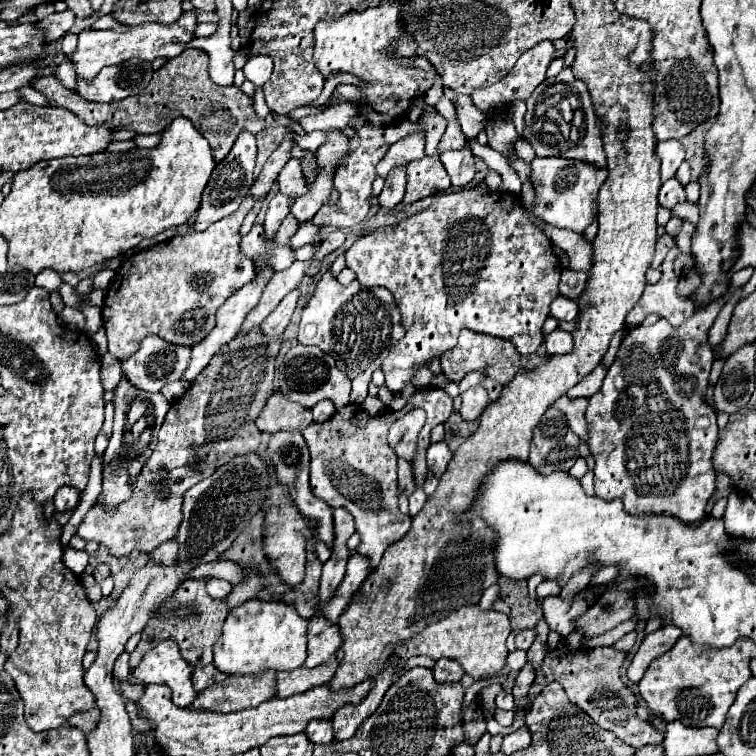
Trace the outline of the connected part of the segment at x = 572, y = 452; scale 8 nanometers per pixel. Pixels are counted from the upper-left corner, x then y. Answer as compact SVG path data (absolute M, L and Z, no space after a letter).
M548 408L544 412L540 424L534 428L528 462L540 474L552 474L552 472L558 472L558 470L568 472L574 466L574 462L578 460L578 444L580 444L580 438L568 428L568 420L564 418L564 414L556 408Z

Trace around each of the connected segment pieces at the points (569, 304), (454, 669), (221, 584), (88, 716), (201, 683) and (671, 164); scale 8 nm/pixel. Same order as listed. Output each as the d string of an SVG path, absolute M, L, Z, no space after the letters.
M558 296L554 302L552 302L552 312L550 312L552 318L556 318L558 322L566 320L566 322L574 322L576 316L578 316L578 304L570 298L564 298L564 296Z
M440 658L434 666L434 678L438 682L460 682L462 676L464 676L464 670L460 668L460 664L456 660Z
M212 578L212 580L208 580L206 590L208 590L208 594L210 594L212 598L224 600L224 598L232 592L232 584L226 582L226 580L216 580L216 578Z
M90 708L88 712L78 712L78 714L72 716L72 720L68 720L68 722L70 722L72 726L80 728L80 730L86 734L86 732L90 732L90 730L96 726L98 716L100 716L100 710L98 710L98 708Z
M210 664L210 666L204 666L204 668L196 668L194 670L194 676L192 676L192 682L194 682L196 692L202 692L202 690L206 690L212 684L222 682L224 678L226 676L214 664Z
M678 140L658 144L658 156L662 160L662 180L670 180L676 176L678 166L684 162L684 154L684 146Z

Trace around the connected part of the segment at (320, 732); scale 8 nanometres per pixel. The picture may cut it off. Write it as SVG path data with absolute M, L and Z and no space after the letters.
M312 720L306 728L306 736L312 744L328 744L332 742L332 722L330 720Z

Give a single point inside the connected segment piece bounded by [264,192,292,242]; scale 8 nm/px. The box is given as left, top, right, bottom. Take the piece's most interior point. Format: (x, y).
(278, 208)

